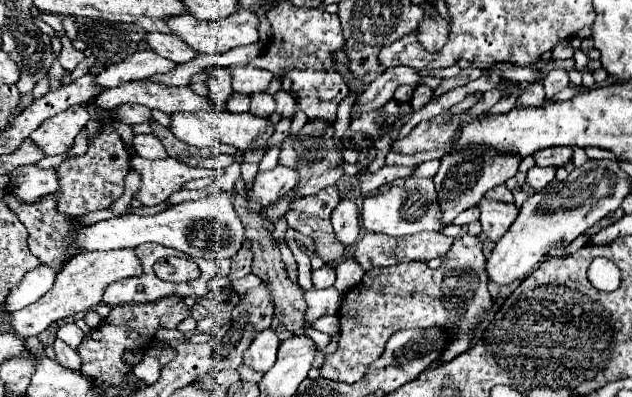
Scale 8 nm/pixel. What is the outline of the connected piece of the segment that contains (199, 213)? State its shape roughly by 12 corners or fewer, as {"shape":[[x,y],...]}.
{"shape":[[233,191],[81,229],[71,255],[159,243],[191,257],[241,249]]}

